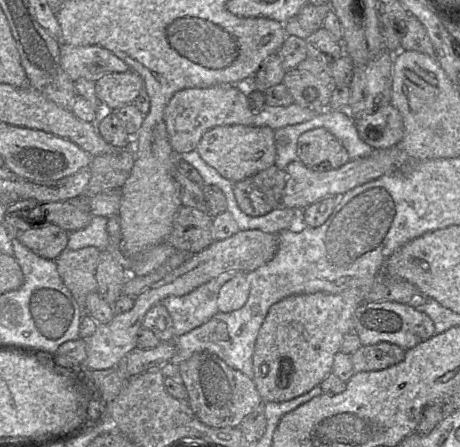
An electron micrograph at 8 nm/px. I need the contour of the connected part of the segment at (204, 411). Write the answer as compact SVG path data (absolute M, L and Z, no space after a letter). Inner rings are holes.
M209 351L196 352L181 362L179 379L187 389L191 409L201 422L210 427L239 427L243 419L262 402L253 379Z

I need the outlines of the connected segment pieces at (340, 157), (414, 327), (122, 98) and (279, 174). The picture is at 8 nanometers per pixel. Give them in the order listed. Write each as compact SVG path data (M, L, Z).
M324 127L305 131L299 136L297 159L316 171L335 170L351 160L340 140Z
M394 301L363 302L354 315L354 333L364 345L380 342L396 344L408 350L435 334L432 319L425 313L402 303Z
M131 69L105 74L95 81L95 92L105 111L133 103L143 88L142 77Z
M273 165L234 184L240 209L249 216L263 216L280 206L287 174Z

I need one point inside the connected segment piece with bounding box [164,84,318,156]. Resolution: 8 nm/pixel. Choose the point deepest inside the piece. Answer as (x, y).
(191, 112)

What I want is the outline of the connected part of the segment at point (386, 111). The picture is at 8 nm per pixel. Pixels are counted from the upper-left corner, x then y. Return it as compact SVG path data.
M391 104L378 107L371 113L355 118L359 137L373 149L386 149L399 145L404 124L398 109Z

